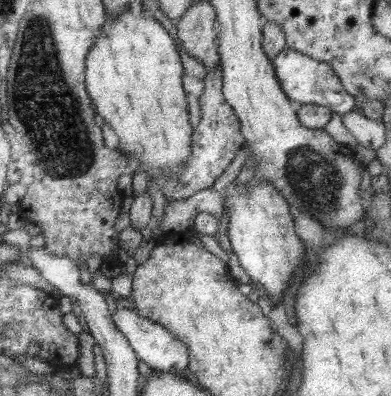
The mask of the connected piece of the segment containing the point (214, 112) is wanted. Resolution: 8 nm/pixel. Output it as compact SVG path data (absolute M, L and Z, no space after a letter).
M217 61L217 67L207 69L207 73L201 78L203 89L199 100L200 121L195 127L194 137L191 138L190 155L181 162L181 168L173 174L169 174L160 184L161 195L165 199L165 205L171 201L187 199L203 189L213 185L213 181L223 173L223 170L233 160L241 149L243 136L239 133L239 121L225 99L222 97L221 63Z

